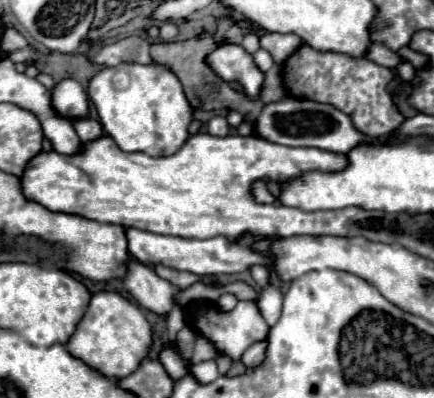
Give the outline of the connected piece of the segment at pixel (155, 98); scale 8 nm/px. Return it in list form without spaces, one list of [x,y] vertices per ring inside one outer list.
[[[121,63],[101,69],[87,91],[93,101],[103,131],[115,139],[123,151],[141,151],[151,157],[175,155],[189,139],[193,109],[173,71],[163,65]]]

